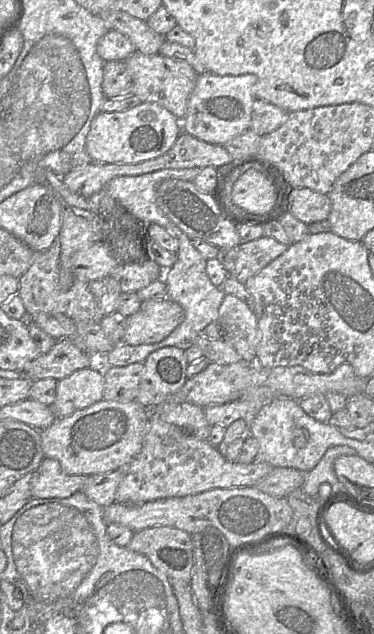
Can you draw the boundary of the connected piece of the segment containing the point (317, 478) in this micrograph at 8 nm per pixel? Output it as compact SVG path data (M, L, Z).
M346 445L328 448L319 463L307 472L302 491L311 497L318 496L320 485L323 483L330 484L332 492L344 489L334 471L334 462L340 456L356 454L355 449Z

